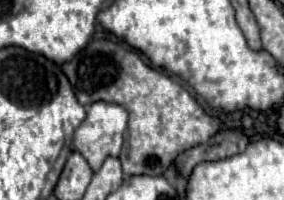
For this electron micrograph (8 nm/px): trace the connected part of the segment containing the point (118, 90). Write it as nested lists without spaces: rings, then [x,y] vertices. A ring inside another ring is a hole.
[[[92,40],[82,52],[82,56],[78,54],[72,62],[66,62],[62,70],[82,104],[104,100],[118,102],[128,110],[128,132],[120,152],[126,174],[164,174],[178,154],[206,142],[220,130],[218,116],[208,114],[184,86],[176,84],[166,74],[148,68],[136,52],[110,40]]]

